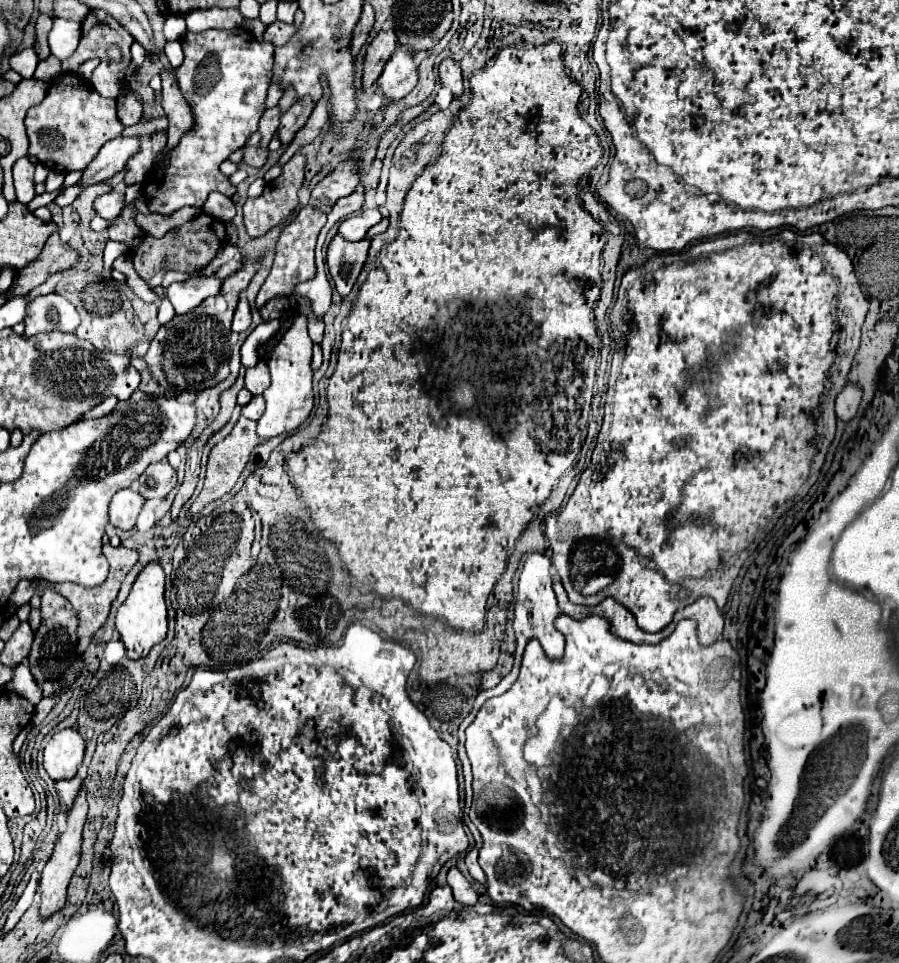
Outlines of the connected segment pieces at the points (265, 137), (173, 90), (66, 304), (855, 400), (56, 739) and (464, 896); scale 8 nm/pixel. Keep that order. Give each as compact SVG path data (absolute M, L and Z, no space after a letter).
M274 107L274 109L264 111L264 115L260 117L258 131L260 131L260 135L262 135L262 139L260 139L262 149L268 149L268 143L270 143L270 139L272 139L272 135L274 135L276 127L278 127L278 123L280 123L280 115L282 115L282 111L278 111L278 109Z
M162 73L162 107L164 107L166 115L170 117L168 149L174 149L174 145L178 145L180 139L194 129L196 121L194 121L194 113L192 113L190 105L182 97L176 81L168 73Z
M56 293L40 295L28 305L28 313L24 319L26 337L38 335L38 333L50 333L50 331L62 331L62 333L74 333L80 325L80 317L70 301Z
M846 383L844 389L836 395L836 417L842 421L850 421L860 407L862 389L858 383Z
M62 729L54 733L44 747L44 769L50 779L72 779L84 761L86 743L76 729Z
M452 867L448 871L448 885L452 887L454 899L458 903L462 903L462 905L476 905L478 903L478 893L472 889L470 881L456 867Z

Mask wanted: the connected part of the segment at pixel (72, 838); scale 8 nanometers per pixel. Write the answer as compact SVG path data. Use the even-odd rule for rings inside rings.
M80 789L78 797L74 799L74 807L70 809L68 813L68 821L66 821L66 829L60 833L60 839L56 841L56 847L40 875L40 881L38 881L38 891L36 891L36 903L40 905L40 917L50 917L54 913L58 913L64 903L66 903L66 889L68 889L68 883L70 883L70 877L80 861L80 843L82 843L82 827L84 827L84 821L86 821L86 811L88 811L88 805L86 805L86 791Z

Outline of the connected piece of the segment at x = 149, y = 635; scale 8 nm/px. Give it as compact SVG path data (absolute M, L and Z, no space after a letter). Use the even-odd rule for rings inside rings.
M158 563L146 565L146 569L136 577L126 601L116 611L114 623L126 647L126 655L130 659L146 657L150 649L166 637L168 611L166 611L166 601L164 601L164 571Z

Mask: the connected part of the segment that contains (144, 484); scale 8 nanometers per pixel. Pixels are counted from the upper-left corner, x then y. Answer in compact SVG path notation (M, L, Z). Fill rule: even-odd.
M154 463L140 475L140 495L144 499L162 499L176 485L176 471L168 463Z

